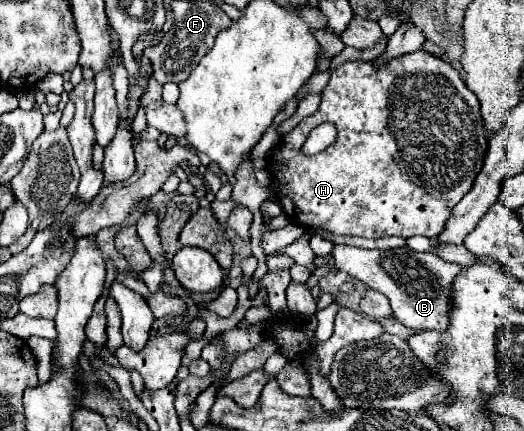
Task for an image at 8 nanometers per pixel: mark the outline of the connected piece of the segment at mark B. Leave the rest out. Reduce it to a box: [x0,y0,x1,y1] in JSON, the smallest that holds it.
[332,246,462,332]

